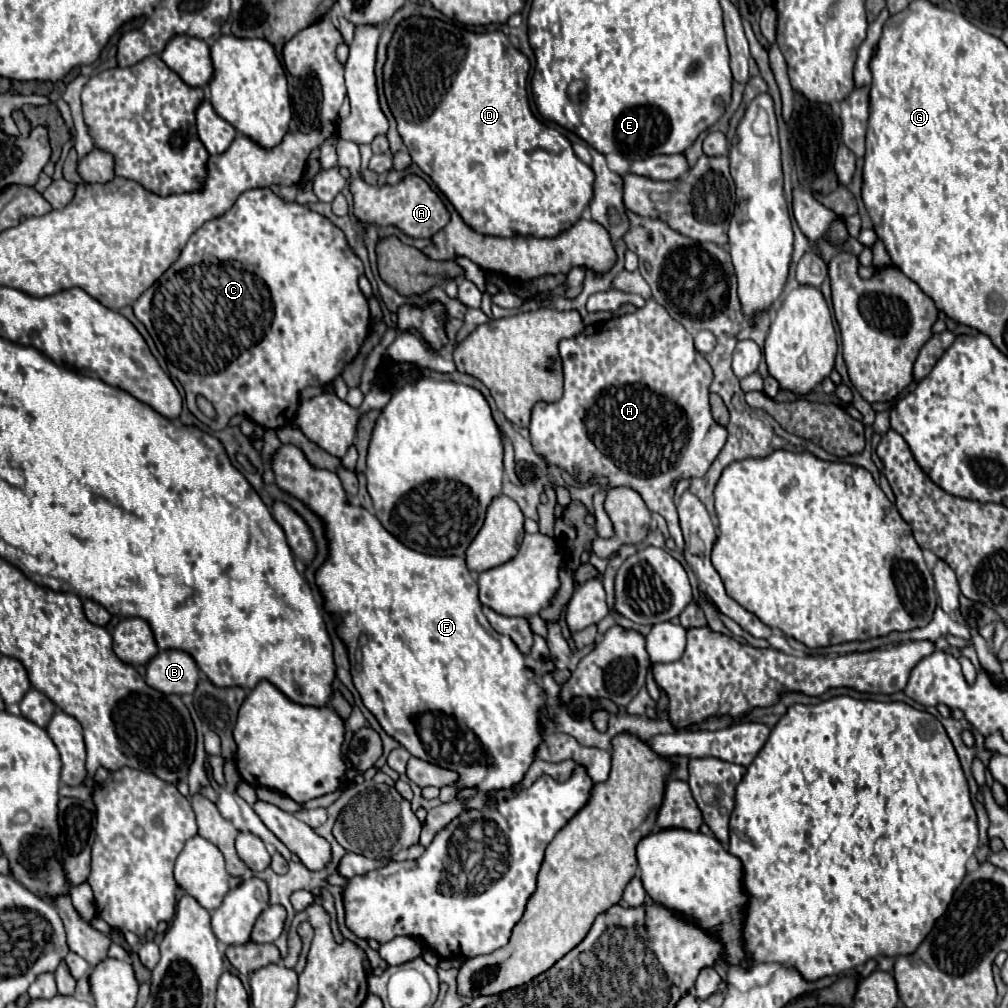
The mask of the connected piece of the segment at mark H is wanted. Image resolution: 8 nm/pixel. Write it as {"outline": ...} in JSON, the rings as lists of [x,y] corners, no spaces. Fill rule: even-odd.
{"outline":[[[649,298],[645,302],[645,306],[639,308],[637,312],[619,316],[615,320],[615,326],[601,326],[601,324],[587,326],[581,334],[577,334],[573,338],[567,338],[567,340],[561,340],[559,342],[559,354],[561,354],[561,360],[563,360],[565,394],[563,394],[563,398],[559,402],[537,402],[533,406],[533,410],[531,410],[529,434],[531,434],[531,446],[533,446],[535,454],[545,458],[547,464],[569,472],[581,484],[587,484],[595,476],[605,476],[609,480],[609,488],[617,488],[617,486],[633,488],[637,494],[641,494],[641,498],[645,500],[645,504],[647,504],[647,508],[651,512],[659,512],[665,518],[669,534],[677,544],[677,552],[683,552],[683,536],[681,536],[681,528],[679,528],[679,522],[677,522],[677,508],[675,508],[675,502],[673,502],[675,482],[681,480],[681,478],[701,478],[701,476],[705,476],[711,462],[717,458],[719,450],[723,448],[723,444],[727,440],[725,426],[721,426],[721,424],[717,424],[713,420],[711,408],[709,408],[709,384],[713,380],[713,370],[711,370],[709,362],[705,360],[705,356],[695,350],[693,336],[677,320],[673,320],[661,304],[657,304],[655,300]]]}

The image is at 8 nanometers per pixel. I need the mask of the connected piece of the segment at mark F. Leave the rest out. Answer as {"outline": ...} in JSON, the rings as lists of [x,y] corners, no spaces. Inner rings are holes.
{"outline":[[[283,444],[273,454],[273,472],[275,472],[275,482],[281,490],[301,498],[327,524],[327,538],[329,538],[329,550],[331,552],[329,552],[327,562],[317,570],[317,586],[321,588],[321,592],[325,596],[325,610],[337,614],[339,620],[341,620],[337,632],[339,632],[339,638],[343,640],[343,644],[347,648],[349,662],[351,662],[353,684],[359,690],[359,694],[363,698],[363,704],[375,714],[375,718],[381,722],[385,732],[389,736],[393,736],[401,746],[405,746],[415,758],[421,758],[425,762],[431,762],[431,764],[437,764],[441,768],[457,772],[457,776],[459,776],[457,784],[441,788],[441,796],[439,796],[441,802],[453,802],[461,788],[479,788],[479,792],[483,792],[483,794],[517,788],[519,782],[523,780],[525,772],[529,770],[531,762],[535,760],[539,744],[543,742],[543,718],[545,718],[545,710],[547,710],[545,690],[541,688],[541,684],[537,680],[537,674],[527,666],[527,662],[525,662],[527,656],[517,648],[517,644],[513,644],[513,640],[509,636],[503,636],[503,634],[499,634],[491,628],[489,620],[485,618],[485,614],[481,610],[481,602],[479,602],[479,596],[477,596],[477,582],[467,572],[465,560],[459,558],[459,556],[427,556],[427,554],[419,554],[419,552],[409,550],[407,546],[403,546],[397,538],[393,538],[381,526],[381,522],[371,512],[367,512],[361,506],[349,504],[347,494],[341,486],[341,480],[339,480],[337,472],[313,468],[307,462],[305,454],[293,444]]]}

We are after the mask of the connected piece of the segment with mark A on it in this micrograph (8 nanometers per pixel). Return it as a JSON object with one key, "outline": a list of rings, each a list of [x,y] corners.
{"outline":[[[339,140],[336,146],[339,156],[339,167],[349,168],[351,182],[349,190],[353,194],[353,214],[363,224],[373,226],[395,226],[403,234],[411,238],[429,238],[439,232],[449,222],[449,210],[441,202],[441,198],[431,190],[431,186],[417,174],[407,174],[399,184],[383,184],[383,186],[369,186],[361,180],[361,154],[359,146],[349,140]]]}

